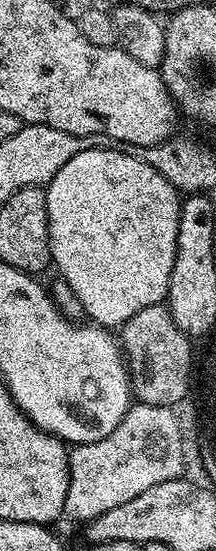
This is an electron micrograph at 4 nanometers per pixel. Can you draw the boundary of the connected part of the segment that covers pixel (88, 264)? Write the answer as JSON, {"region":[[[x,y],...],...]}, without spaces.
{"region":[[[115,146],[85,147],[77,155],[70,157],[70,161],[66,161],[66,165],[62,165],[62,169],[58,169],[56,176],[46,185],[46,213],[48,214],[48,228],[50,229],[50,253],[52,254],[54,267],[60,270],[57,271],[59,278],[64,279],[66,284],[73,289],[78,300],[82,301],[82,309],[85,316],[93,324],[116,329],[124,324],[127,319],[134,317],[134,313],[138,313],[155,303],[165,302],[168,294],[170,273],[174,269],[182,195],[181,192],[176,190],[174,185],[170,185],[170,181],[166,181],[166,177],[162,177],[162,173],[158,173],[158,169],[154,169],[139,154],[133,153],[128,149],[115,151],[112,147]]]}

